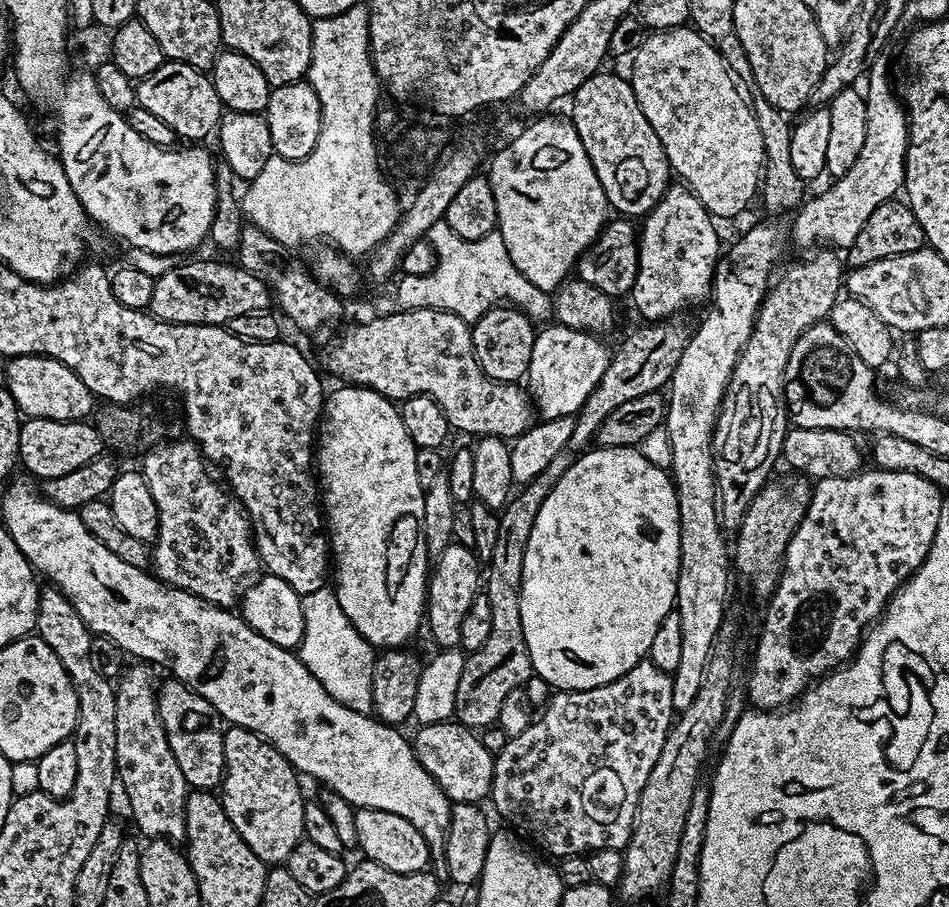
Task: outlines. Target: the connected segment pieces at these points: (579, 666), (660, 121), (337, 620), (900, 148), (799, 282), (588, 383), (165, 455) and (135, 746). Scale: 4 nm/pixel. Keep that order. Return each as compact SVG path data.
M596 446L591 450L585 451L583 454L577 455L574 463L566 470L566 474L562 474L562 478L558 478L558 482L554 486L554 490L550 490L550 494L546 494L546 502L542 502L542 510L538 510L538 518L534 518L534 530L530 530L530 542L526 542L526 562L522 562L522 590L520 591L520 605L522 606L522 634L526 634L526 646L530 650L533 673L535 673L537 677L541 676L546 683L553 684L553 689L567 690L570 692L585 692L591 688L597 688L603 684L614 682L620 676L626 675L635 664L640 663L641 660L647 657L648 647L650 646L650 642L654 642L654 633L658 631L658 626L662 622L662 618L666 618L666 614L673 611L676 602L676 579L678 578L679 569L680 515L678 514L676 485L671 475L669 475L665 469L654 466L654 462L650 462L636 448L602 448Z
M691 26L652 30L645 35L642 46L638 46L630 63L630 83L636 101L642 114L646 114L646 122L654 126L654 134L658 134L658 142L662 142L662 150L666 150L669 169L685 180L681 181L713 217L738 215L755 196L757 199L762 184L762 130L758 130L752 105L736 89L737 81L718 50Z
M325 586L302 597L304 601L304 637L298 655L310 674L322 682L326 694L342 706L359 712L372 712L372 664L377 653L366 637L346 618L335 591Z
M875 60L866 73L868 89L863 89L862 92L866 102L866 142L862 142L862 151L858 153L854 166L850 166L846 174L835 177L825 192L818 193L813 200L805 199L791 217L792 240L800 248L851 248L854 238L858 238L858 234L866 226L870 214L874 214L878 206L893 199L904 187L904 163L908 153L908 113L894 87L894 80L892 84L888 77L886 60Z
M820 250L812 255L816 254L817 256L794 265L781 280L779 277L769 287L768 295L760 304L760 313L756 315L756 324L752 327L748 345L742 350L732 371L728 387L724 389L724 401L720 404L716 429L712 432L712 461L716 471L720 523L728 530L739 529L750 502L754 502L757 494L765 484L769 483L768 463L772 460L772 443L775 440L777 443L778 440L776 427L780 424L780 412L782 416L782 385L790 352L794 350L794 344L798 342L798 338L802 338L804 331L810 326L821 323L842 296L842 277L845 275L846 268L842 260L840 265L840 260L836 257L839 255L832 250Z
M559 322L544 327L537 331L534 354L530 354L526 391L543 419L575 416L598 386L602 374L606 374L610 348L600 341L603 339L599 335L591 332L579 332Z
M183 439L176 440L173 444L165 442L143 457L142 471L156 503L158 525L151 563L154 565L155 575L164 583L174 588L185 588L211 604L232 610L241 603L244 593L262 572L260 555L256 553L254 543L252 521L239 499L223 483L220 485L218 481L212 480L208 473L209 465L199 447L191 439Z
M144 662L133 665L133 668L128 666L123 669L115 685L118 702L118 784L128 795L132 820L144 838L180 842L186 837L186 798L190 789L170 750L170 742L166 742L166 730L156 705L158 684L152 681L153 669Z

